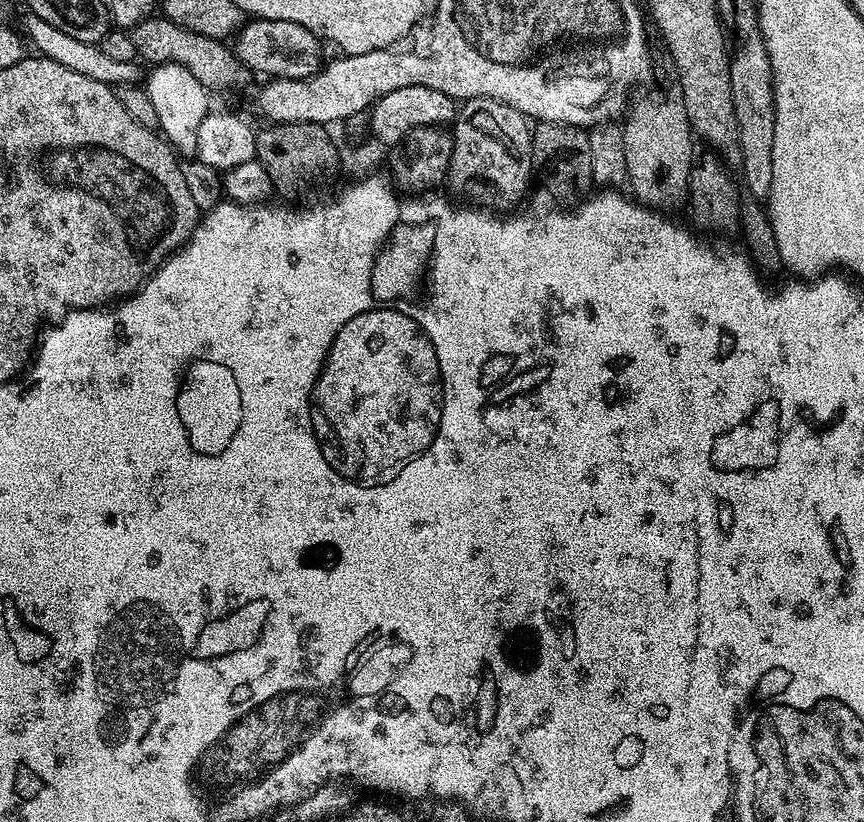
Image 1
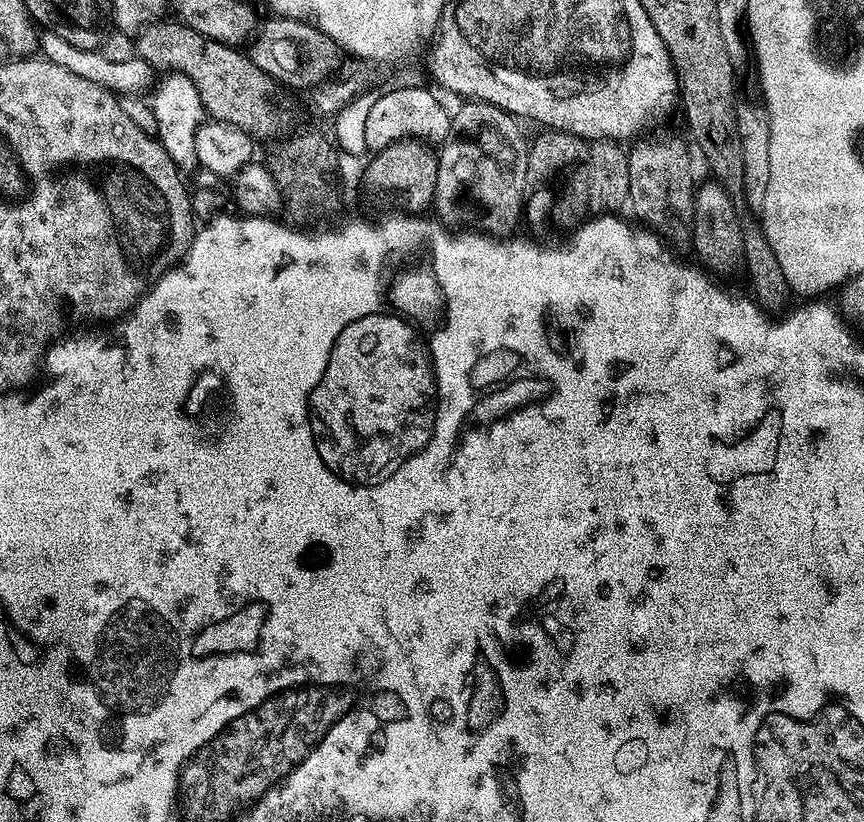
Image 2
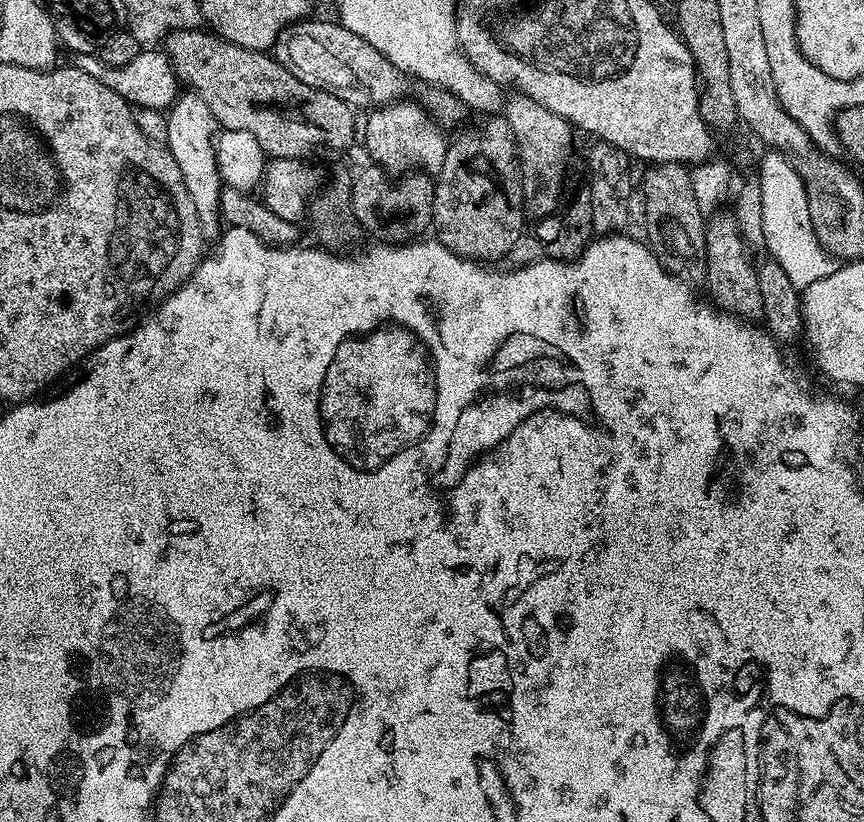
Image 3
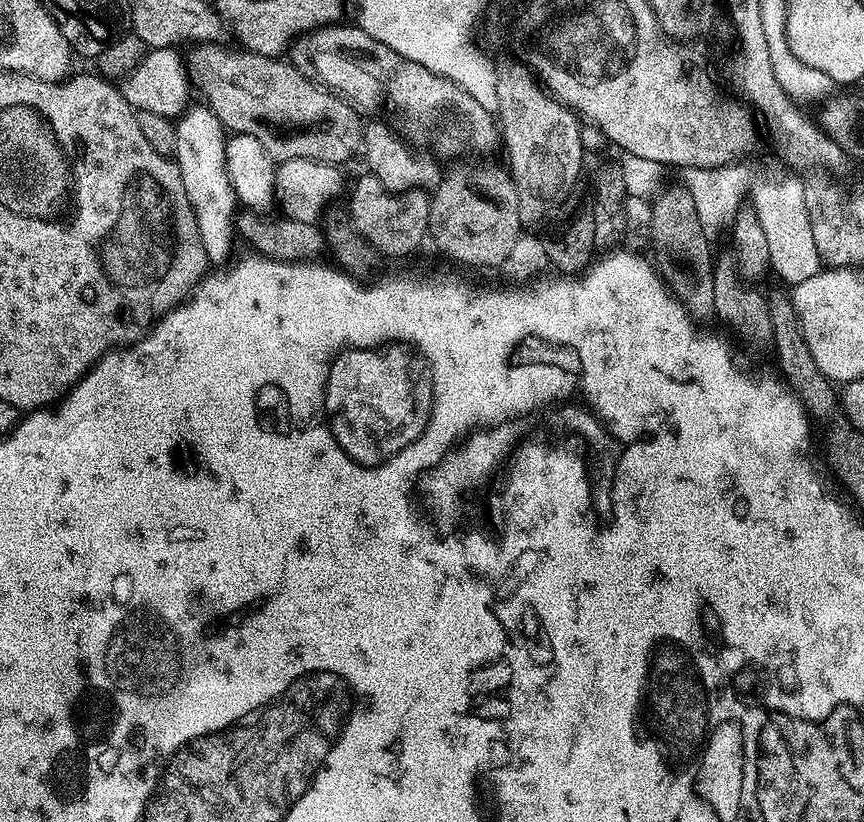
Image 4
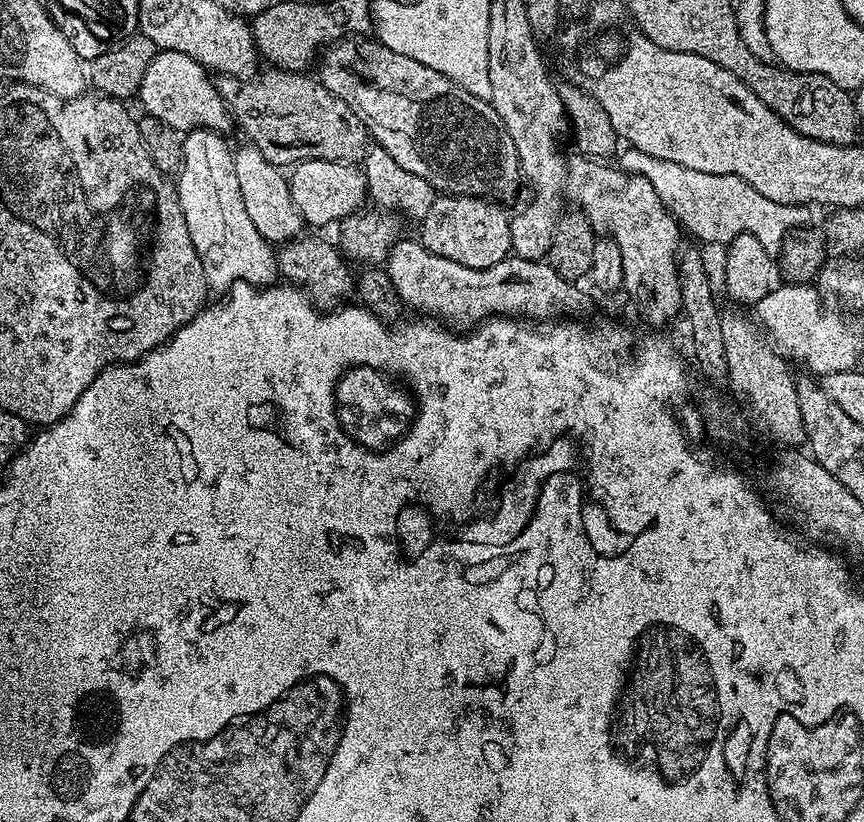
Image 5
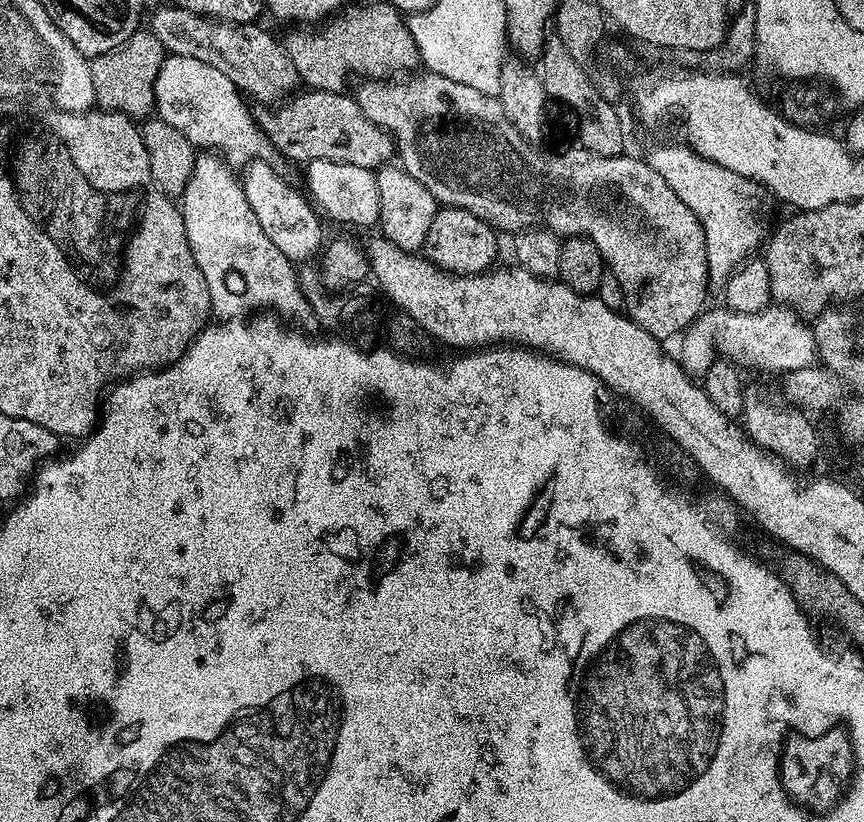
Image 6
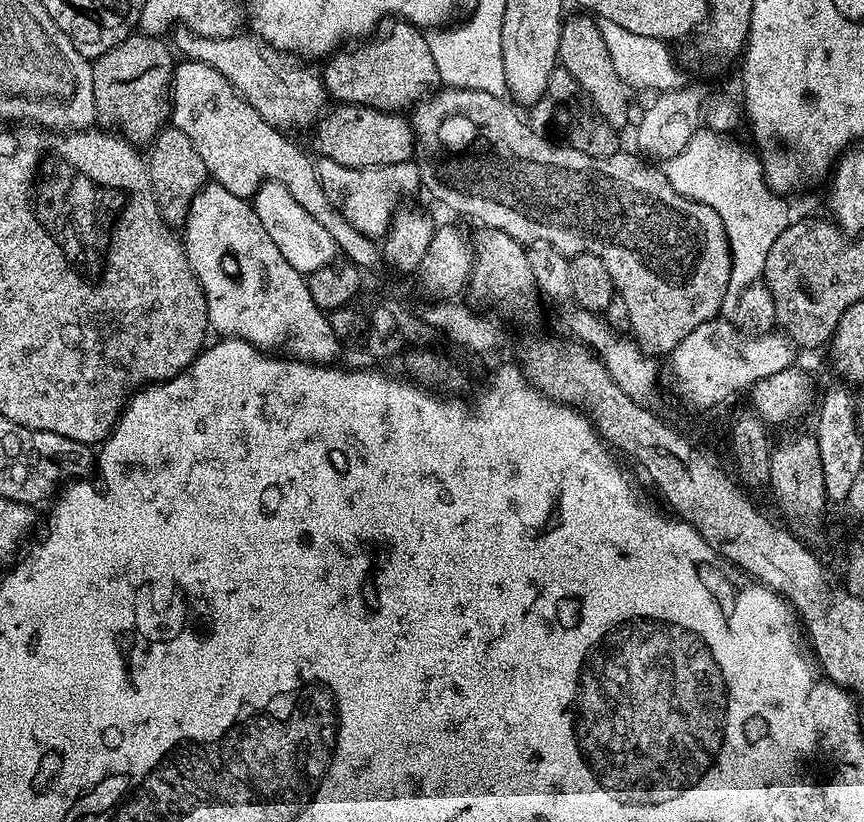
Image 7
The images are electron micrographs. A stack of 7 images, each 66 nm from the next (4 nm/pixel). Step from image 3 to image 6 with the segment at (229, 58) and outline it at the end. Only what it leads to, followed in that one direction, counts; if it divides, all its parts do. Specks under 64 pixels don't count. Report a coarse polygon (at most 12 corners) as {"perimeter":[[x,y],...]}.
{"perimeter":[[304,90],[256,116],[268,143],[301,164],[372,171],[391,136],[355,97]]}

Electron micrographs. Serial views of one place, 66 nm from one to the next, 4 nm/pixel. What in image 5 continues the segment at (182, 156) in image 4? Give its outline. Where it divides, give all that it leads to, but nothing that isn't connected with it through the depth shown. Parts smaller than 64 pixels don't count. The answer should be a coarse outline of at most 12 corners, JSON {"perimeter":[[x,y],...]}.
{"perimeter":[[221,133],[184,136],[176,193],[213,293],[271,286]]}

